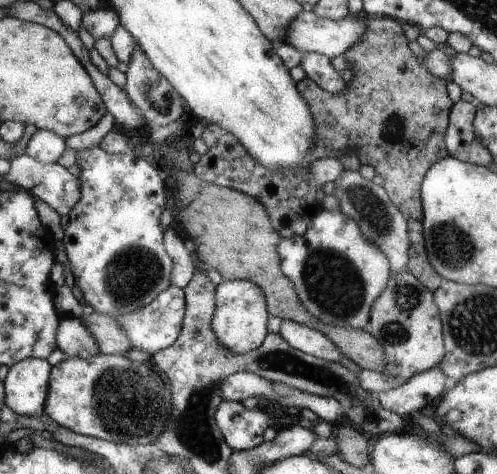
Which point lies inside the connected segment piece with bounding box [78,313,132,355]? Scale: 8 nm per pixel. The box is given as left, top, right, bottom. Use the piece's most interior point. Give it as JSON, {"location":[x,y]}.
{"location":[111,338]}

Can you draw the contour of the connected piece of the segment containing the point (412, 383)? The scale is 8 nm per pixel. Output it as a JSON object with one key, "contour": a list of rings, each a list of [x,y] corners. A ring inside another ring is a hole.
{"contour":[[[438,367],[412,376],[395,390],[376,396],[380,405],[389,412],[401,416],[415,414],[423,406],[433,404],[445,394],[447,377]]]}

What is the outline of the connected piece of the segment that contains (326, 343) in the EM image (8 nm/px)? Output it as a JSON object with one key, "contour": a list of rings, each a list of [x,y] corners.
{"contour":[[[284,319],[279,336],[295,350],[302,353],[338,363],[340,350],[322,332],[305,325]]]}

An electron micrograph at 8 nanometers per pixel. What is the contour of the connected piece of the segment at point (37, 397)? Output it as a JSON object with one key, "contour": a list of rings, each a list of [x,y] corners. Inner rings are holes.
{"contour":[[[25,359],[14,364],[3,382],[5,404],[19,416],[46,415],[51,376],[52,366],[46,359]]]}

